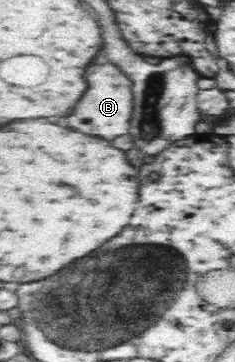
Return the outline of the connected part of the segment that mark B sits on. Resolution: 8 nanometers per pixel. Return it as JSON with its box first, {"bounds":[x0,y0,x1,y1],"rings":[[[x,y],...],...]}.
{"bounds":[69,65,132,141],"rings":[[[103,65],[99,69],[93,69],[89,73],[89,93],[81,97],[81,105],[77,105],[75,115],[69,117],[69,127],[75,129],[77,133],[93,135],[105,141],[111,141],[115,137],[121,137],[129,129],[129,113],[132,110],[131,97],[129,97],[129,81],[113,69],[113,65]]]}

